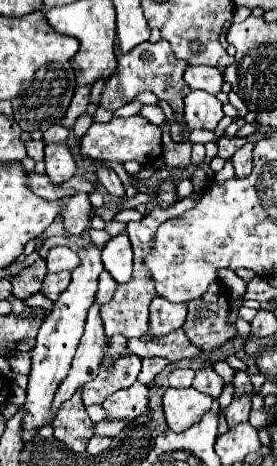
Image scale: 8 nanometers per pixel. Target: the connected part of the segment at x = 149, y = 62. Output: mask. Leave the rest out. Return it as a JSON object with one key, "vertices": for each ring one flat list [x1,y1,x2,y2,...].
{"vertices":[[160,39,158,43,144,41,138,47,134,47,130,53,116,53,116,61,118,61,116,73,108,79,108,83,104,87,104,93,100,97,100,107,114,111,114,109,126,105,140,91,152,91,158,99,164,99,172,107,172,111,180,111,180,113,184,111,184,97,190,93,190,89,184,83,182,75,184,75,184,69,188,67,188,63,180,61,172,53,168,41,164,41,164,39]]}

